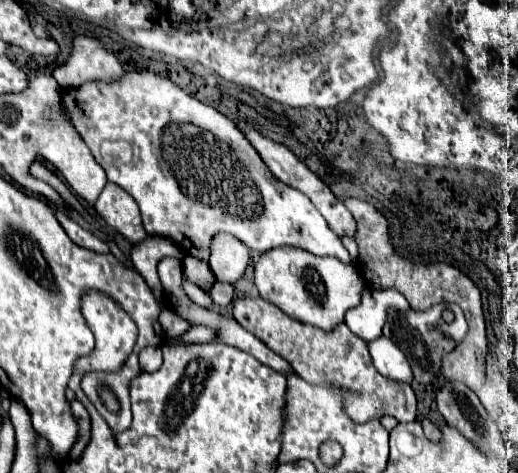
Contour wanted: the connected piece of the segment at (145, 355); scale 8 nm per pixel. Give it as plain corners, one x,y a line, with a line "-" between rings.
145,346
139,354
139,364
141,364
141,370
145,372
155,372
163,362
163,354
161,354
161,348
159,346

